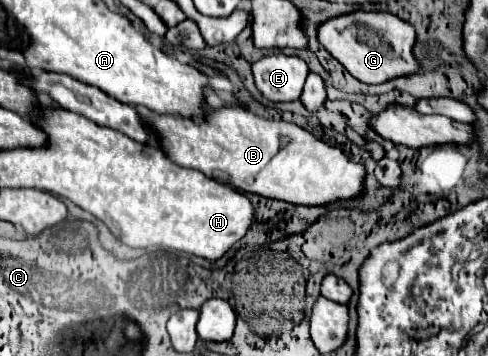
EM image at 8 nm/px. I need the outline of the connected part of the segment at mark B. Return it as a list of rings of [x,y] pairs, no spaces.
[[[225,105],[215,111],[209,111],[201,121],[193,117],[179,117],[179,115],[161,115],[155,111],[149,111],[145,107],[137,107],[139,115],[143,119],[151,117],[151,123],[155,123],[155,133],[163,137],[163,153],[175,161],[177,165],[189,167],[189,169],[199,169],[207,177],[231,185],[237,191],[243,193],[257,193],[263,197],[273,197],[273,199],[283,199],[287,203],[295,205],[325,205],[335,199],[351,199],[361,193],[365,169],[351,161],[343,149],[327,145],[319,139],[315,139],[311,133],[301,129],[295,123],[287,121],[273,121],[273,119],[263,119],[253,115],[251,111],[237,107],[237,105]]]

